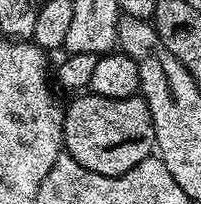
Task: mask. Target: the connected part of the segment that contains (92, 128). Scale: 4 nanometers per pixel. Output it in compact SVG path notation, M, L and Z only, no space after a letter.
M82 93L71 99L74 100L65 104L62 116L62 141L65 154L84 165L84 169L101 175L123 175L155 154L152 113L141 94L113 99Z

